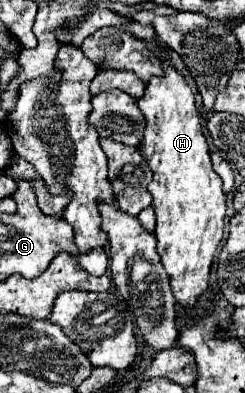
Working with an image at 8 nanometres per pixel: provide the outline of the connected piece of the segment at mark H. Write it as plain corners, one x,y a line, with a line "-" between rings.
158,59
164,75
146,83
144,95
136,101
146,119
140,153
148,161
154,179
148,183
156,211
156,239
162,265
178,303
194,305
208,287
214,251
222,241
226,195
222,181
212,169
206,135
202,133
194,93
170,59

